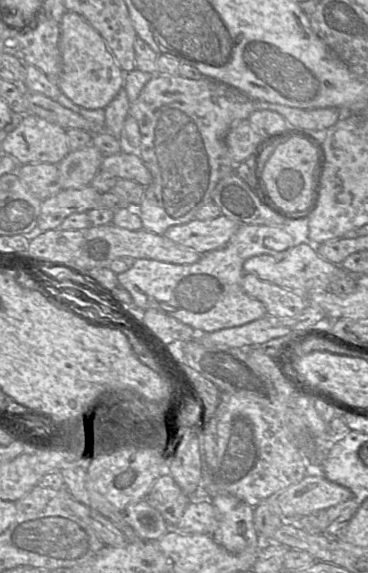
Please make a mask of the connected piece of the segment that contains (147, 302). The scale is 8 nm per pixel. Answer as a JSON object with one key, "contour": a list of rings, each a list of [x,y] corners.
{"contour":[[[244,224],[240,225],[237,232],[225,245],[201,254],[201,258],[193,264],[179,265],[153,259],[135,259],[129,270],[117,274],[117,279],[130,293],[138,308],[142,310],[155,309],[191,326],[197,333],[210,333],[241,326],[267,314],[264,304],[249,296],[242,288],[243,264],[250,257],[262,254],[283,258],[294,246],[295,241],[292,235],[283,227]]]}

